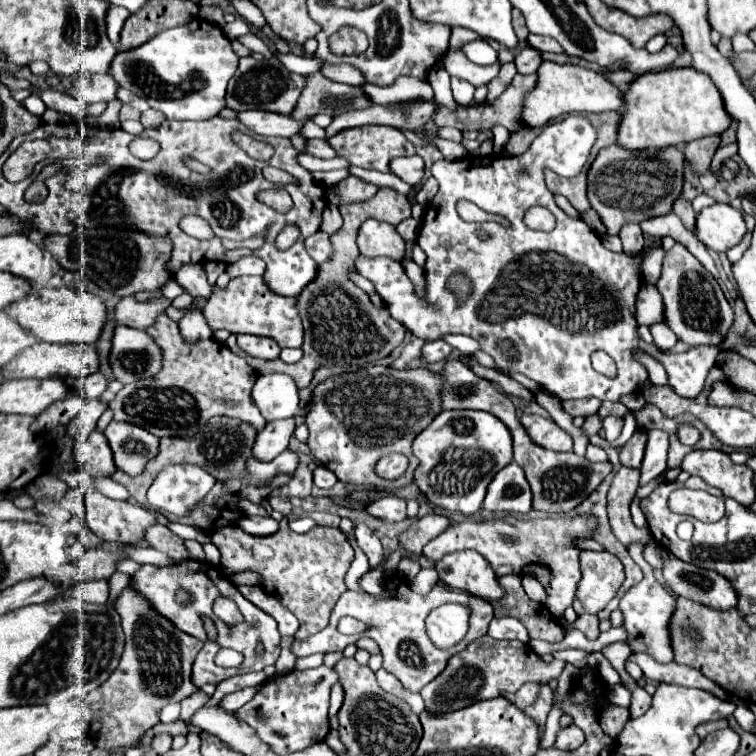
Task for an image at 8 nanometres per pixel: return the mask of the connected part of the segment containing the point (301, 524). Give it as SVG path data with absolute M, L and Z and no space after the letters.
M300 518L293 521L289 521L289 527L292 531L297 533L308 532L308 530L312 529L317 523L311 518Z

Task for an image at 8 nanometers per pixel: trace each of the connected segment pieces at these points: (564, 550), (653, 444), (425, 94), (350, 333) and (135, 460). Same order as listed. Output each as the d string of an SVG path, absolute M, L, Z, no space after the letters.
M512 516L500 520L486 520L486 522L472 522L464 520L446 528L440 536L430 540L424 546L424 556L436 564L442 556L456 552L456 550L476 550L480 552L494 568L498 576L506 574L534 574L548 592L546 608L558 618L564 610L572 604L576 584L580 580L580 566L578 566L578 550L572 546L574 538L586 538L596 528L594 518L580 516L574 520L562 518L546 518L546 520L516 520Z
M648 430L648 444L642 460L640 484L648 484L652 478L664 474L666 468L668 468L668 434L662 430Z
M402 76L392 86L386 86L386 88L378 88L374 84L362 84L360 88L362 88L362 92L368 92L372 104L402 102L402 100L412 100L416 96L422 96L424 100L428 100L434 106L434 110L440 108L434 98L434 90L428 86L428 82L420 82L416 78Z
M380 188L376 196L372 196L366 202L340 206L340 214L344 218L344 226L330 236L332 258L318 266L320 272L316 274L316 280L312 280L312 284L308 284L308 288L304 288L304 292L300 292L298 296L298 312L306 328L306 344L302 346L304 350L302 360L287 364L280 358L275 360L254 358L240 350L234 334L226 340L228 348L245 358L248 364L261 375L284 372L296 380L298 388L306 388L318 366L342 366L342 368L346 366L346 370L354 370L388 356L404 340L406 328L402 328L402 324L390 316L388 308L376 308L370 296L350 280L350 272L356 272L356 260L360 256L356 246L356 236L362 222L368 218L374 218L397 226L403 220L410 218L408 198L398 194L392 188Z
M112 420L104 434L110 442L114 464L130 476L144 472L144 464L158 452L158 438L134 424Z

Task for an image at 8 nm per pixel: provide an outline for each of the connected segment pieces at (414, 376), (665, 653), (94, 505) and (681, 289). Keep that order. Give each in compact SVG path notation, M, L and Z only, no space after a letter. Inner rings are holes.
M366 366L356 372L342 372L332 378L326 378L320 382L312 394L310 394L310 410L306 414L306 426L310 430L308 438L308 448L314 454L314 458L330 468L340 480L346 485L352 485L353 491L350 491L350 500L360 500L362 504L370 504L376 498L371 496L371 491L378 487L382 491L394 490L404 487L406 484L412 484L412 470L418 466L418 460L414 458L410 446L412 440L432 422L432 418L442 410L440 408L440 386L442 386L442 376L428 372L428 370L394 370L394 368L384 368L384 366ZM388 454L404 454L410 460L408 472L395 481L380 480L376 476L374 464L382 456Z
M630 544L628 546L628 552L634 558L634 562L640 564L640 568L644 572L644 578L630 588L620 600L619 608L624 616L623 627L628 632L626 644L630 646L632 652L644 652L644 654L652 656L656 662L672 662L674 656L672 656L672 648L670 648L668 622L670 622L670 616L674 612L676 598L656 580L652 566L642 558L642 550L644 550L642 544ZM652 588L656 588L656 592L650 592Z
M96 490L86 492L86 524L106 542L138 544L158 520L144 506L112 500Z
M676 242L674 248L666 252L662 276L656 282L656 288L664 300L664 324L678 336L680 342L698 346L704 342L720 344L724 340L734 322L734 310L714 276L688 252L688 248L684 248L684 244Z

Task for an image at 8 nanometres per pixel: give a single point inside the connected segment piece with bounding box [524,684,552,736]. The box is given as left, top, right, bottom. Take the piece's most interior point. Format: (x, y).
(539, 710)

